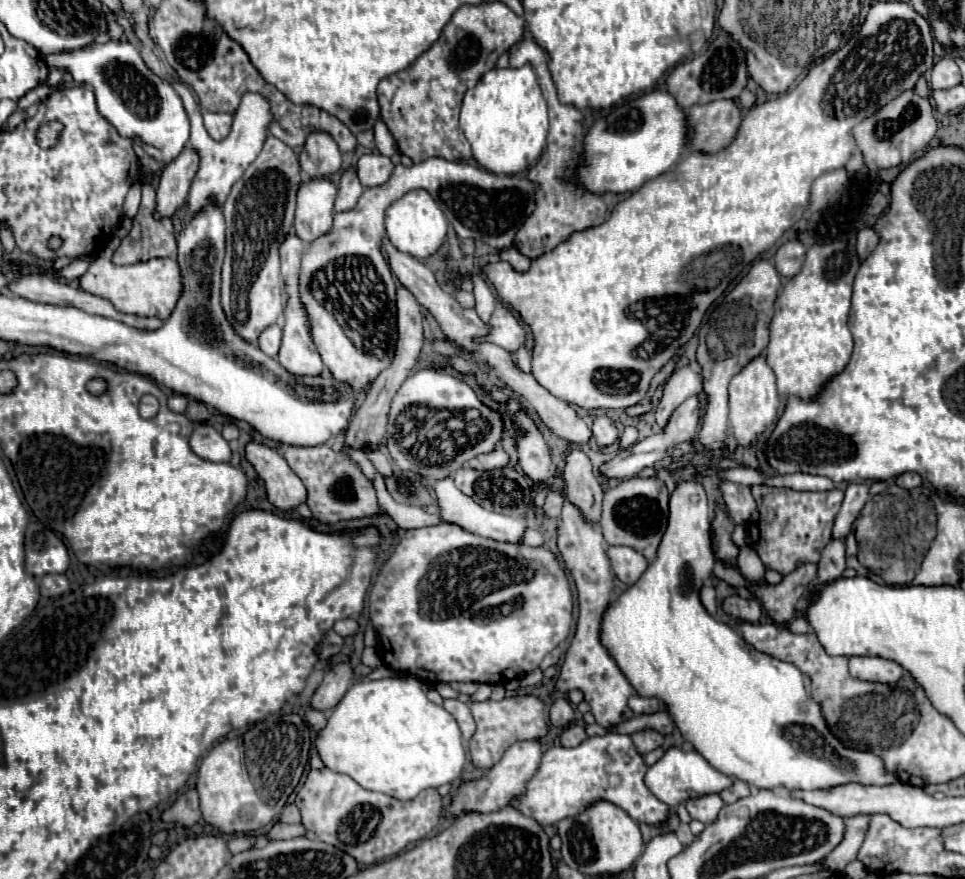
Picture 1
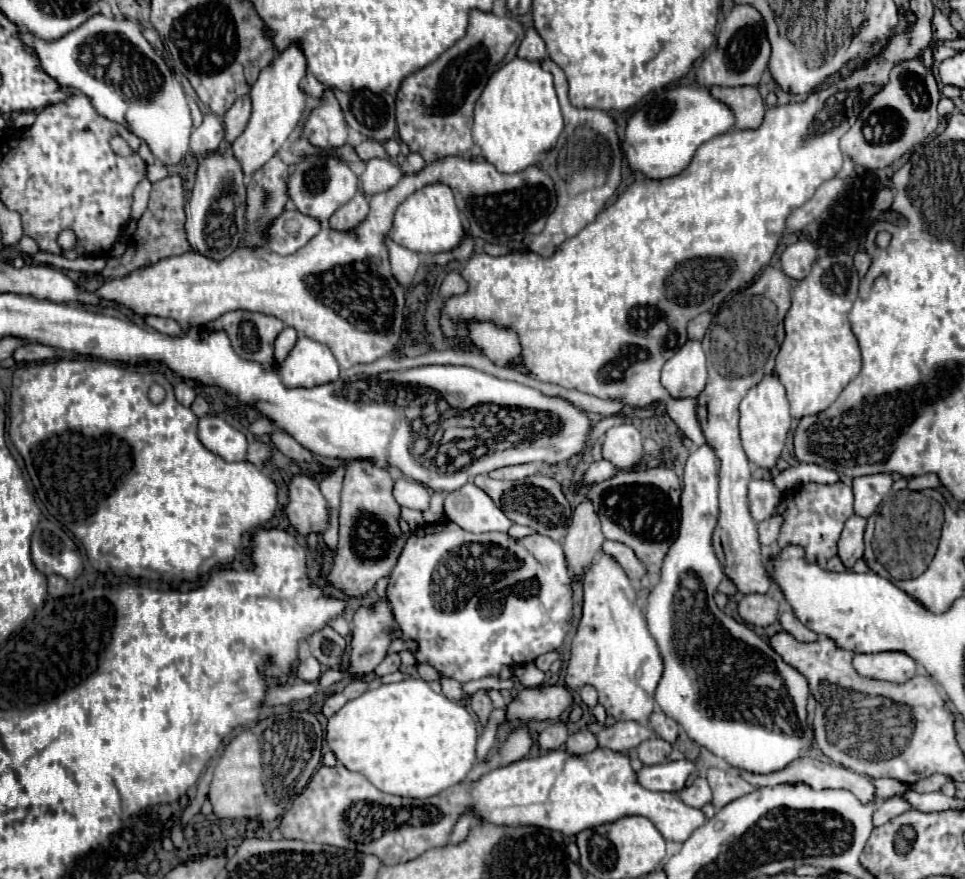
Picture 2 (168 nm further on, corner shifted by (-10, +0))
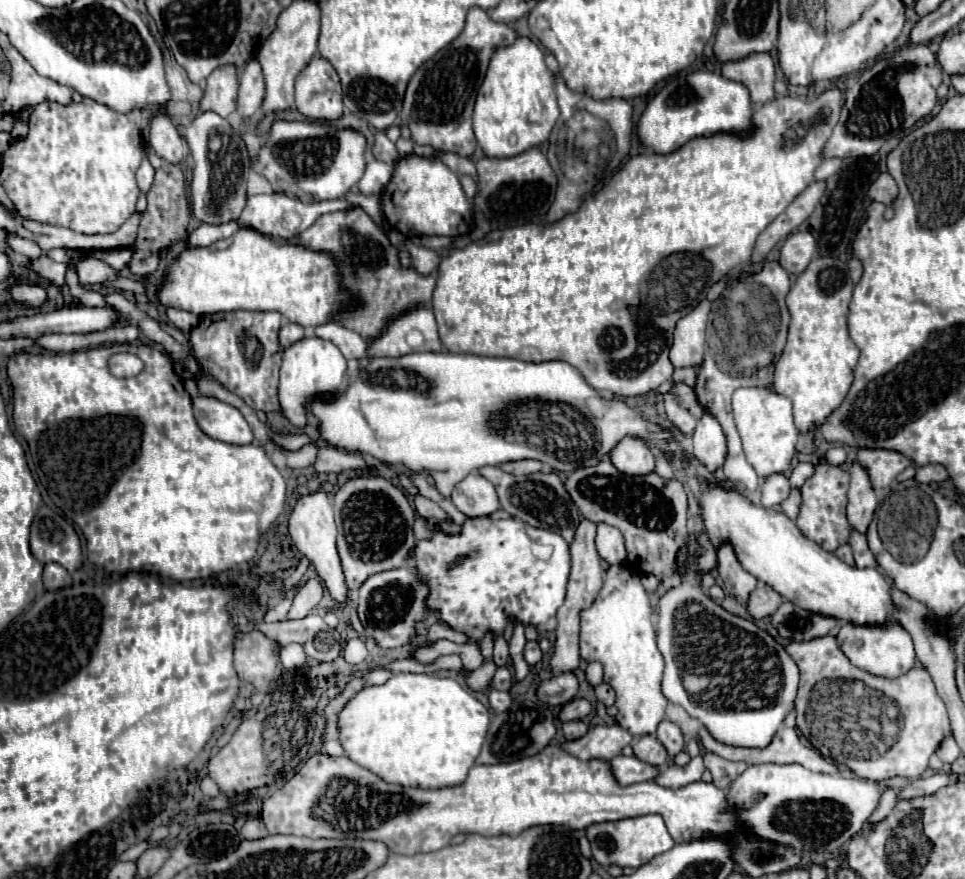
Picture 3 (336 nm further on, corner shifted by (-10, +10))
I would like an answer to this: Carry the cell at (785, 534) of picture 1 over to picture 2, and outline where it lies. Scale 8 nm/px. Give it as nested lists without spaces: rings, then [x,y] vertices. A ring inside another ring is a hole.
[[[839,481],[831,485],[821,483],[807,483],[803,487],[797,487],[791,493],[785,493],[781,499],[781,505],[777,507],[777,513],[785,517],[785,523],[781,527],[779,535],[779,547],[785,547],[789,543],[801,543],[807,553],[807,561],[817,563],[825,567],[825,563],[837,555],[837,541],[843,529],[843,523],[853,515],[853,489]]]

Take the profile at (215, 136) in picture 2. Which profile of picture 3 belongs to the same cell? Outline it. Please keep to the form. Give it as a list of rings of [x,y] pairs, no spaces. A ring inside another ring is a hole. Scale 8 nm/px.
[[[215,69],[211,77],[207,77],[207,87],[201,99],[199,111],[213,111],[221,117],[227,117],[235,111],[235,97],[237,97],[237,73],[235,69]]]

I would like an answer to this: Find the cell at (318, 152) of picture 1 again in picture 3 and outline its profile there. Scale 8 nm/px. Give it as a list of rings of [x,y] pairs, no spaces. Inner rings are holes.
[[[315,55],[295,85],[295,105],[311,121],[343,117],[341,83],[329,61]]]

